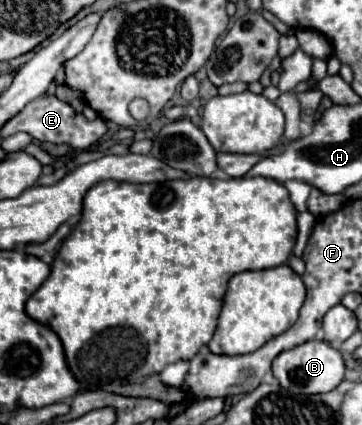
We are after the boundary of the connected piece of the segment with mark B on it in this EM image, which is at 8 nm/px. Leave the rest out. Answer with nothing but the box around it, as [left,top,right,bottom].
[273,340,345,394]

